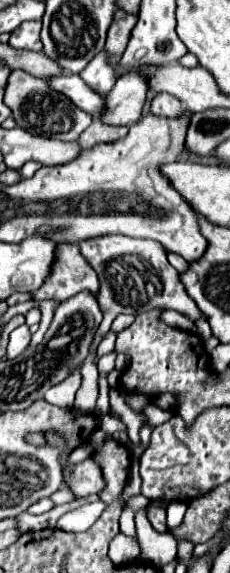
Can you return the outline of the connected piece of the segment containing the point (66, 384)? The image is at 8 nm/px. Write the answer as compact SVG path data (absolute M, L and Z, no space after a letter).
M76 372L72 378L64 380L60 386L54 386L50 392L48 392L48 402L50 404L56 404L56 406L62 406L62 408L70 408L74 404L74 394L76 390L80 388L80 374Z

